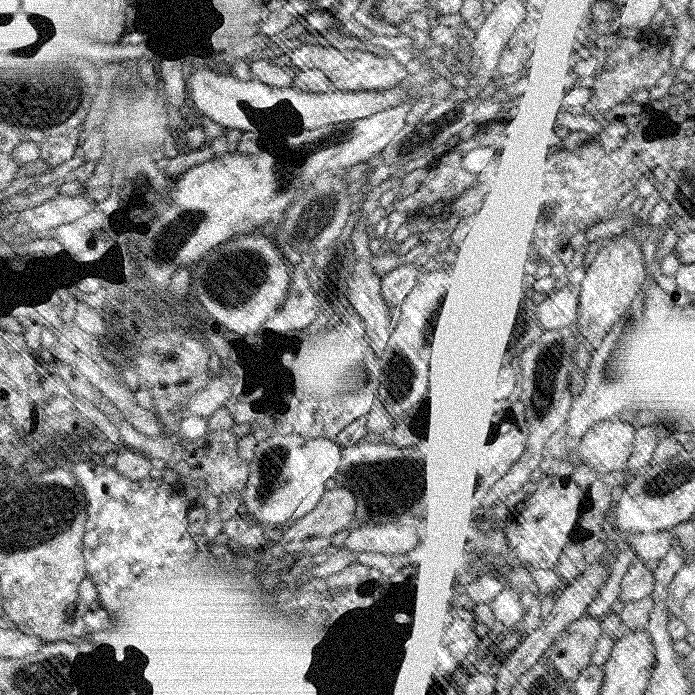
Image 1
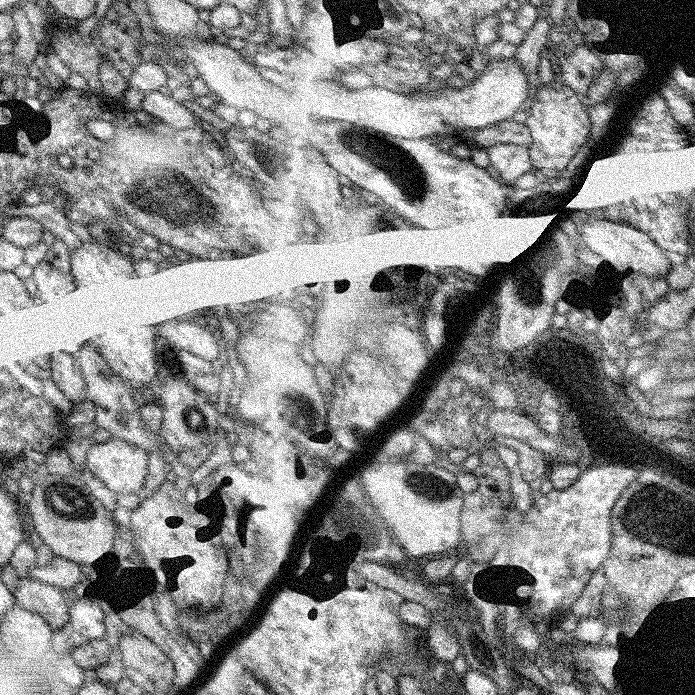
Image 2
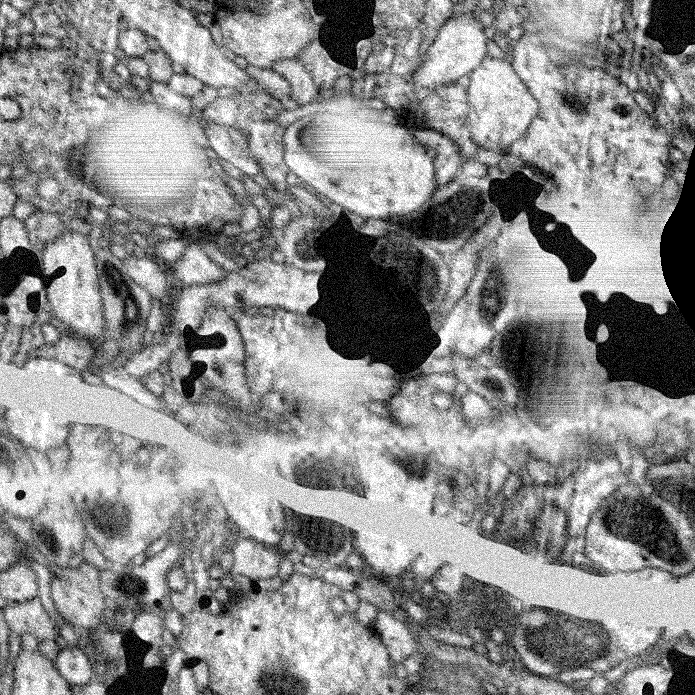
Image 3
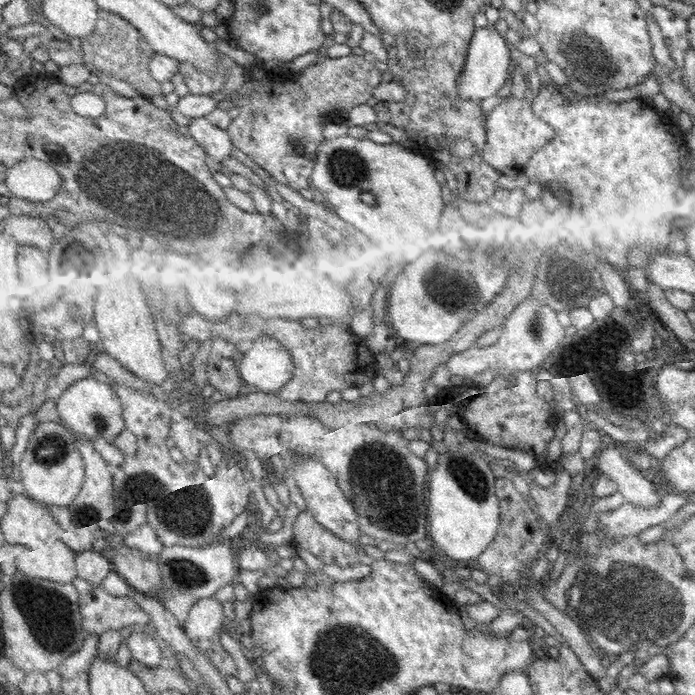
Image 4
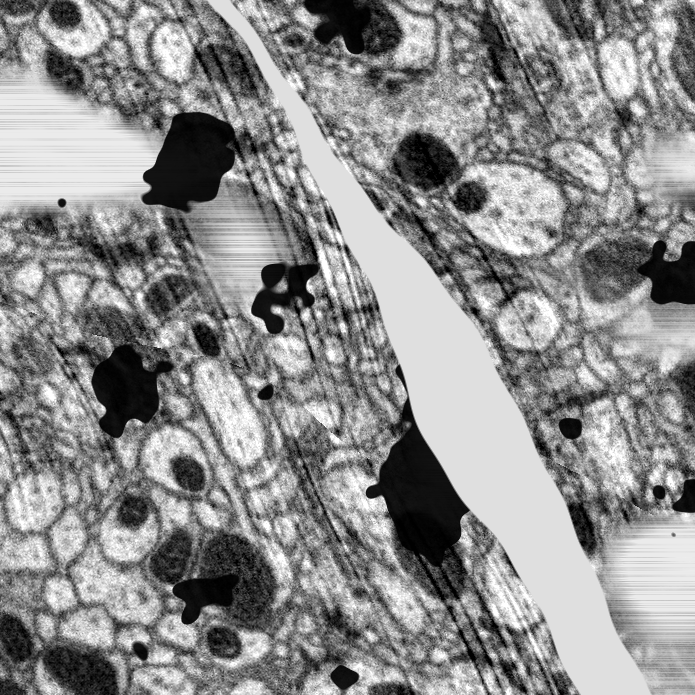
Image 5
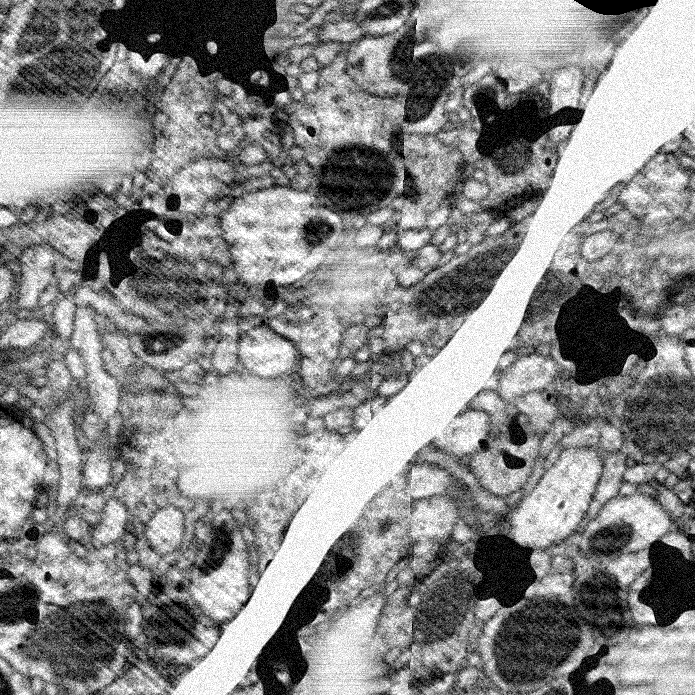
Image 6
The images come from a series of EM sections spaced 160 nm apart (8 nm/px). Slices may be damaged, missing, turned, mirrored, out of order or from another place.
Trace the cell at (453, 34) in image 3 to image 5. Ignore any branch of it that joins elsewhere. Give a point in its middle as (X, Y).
(616, 58)

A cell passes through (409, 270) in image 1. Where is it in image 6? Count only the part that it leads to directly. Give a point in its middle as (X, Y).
(533, 372)

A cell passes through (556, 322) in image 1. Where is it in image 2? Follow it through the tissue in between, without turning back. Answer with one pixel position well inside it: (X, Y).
(196, 339)

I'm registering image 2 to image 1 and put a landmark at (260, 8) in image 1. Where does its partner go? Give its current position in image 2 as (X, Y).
(423, 15)

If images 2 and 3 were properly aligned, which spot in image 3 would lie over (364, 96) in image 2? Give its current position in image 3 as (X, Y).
(315, 90)

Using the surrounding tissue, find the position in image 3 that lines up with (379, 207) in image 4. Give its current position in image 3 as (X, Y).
(363, 183)

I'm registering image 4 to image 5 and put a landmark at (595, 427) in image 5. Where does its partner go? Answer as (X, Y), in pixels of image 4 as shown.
(521, 401)

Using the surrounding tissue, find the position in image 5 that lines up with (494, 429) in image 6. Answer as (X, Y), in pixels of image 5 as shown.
(279, 357)

